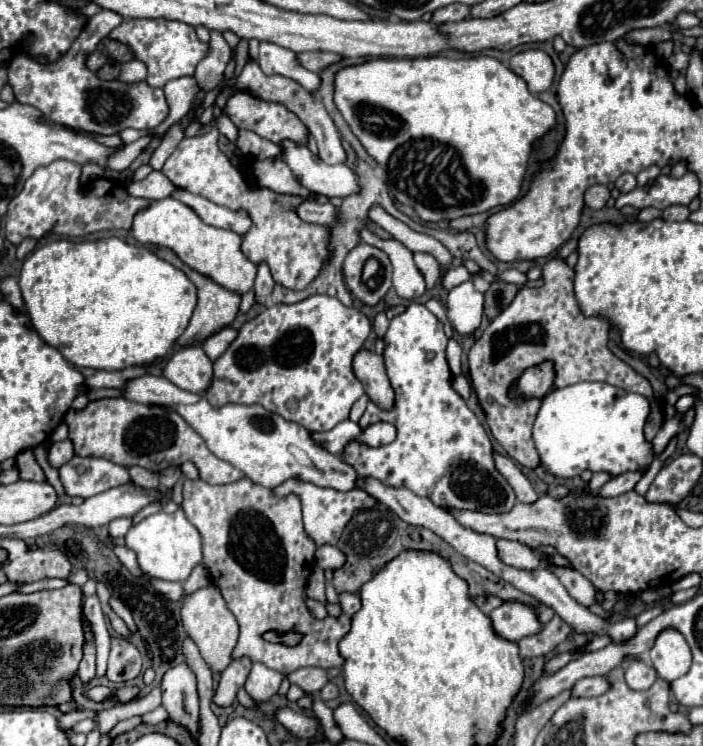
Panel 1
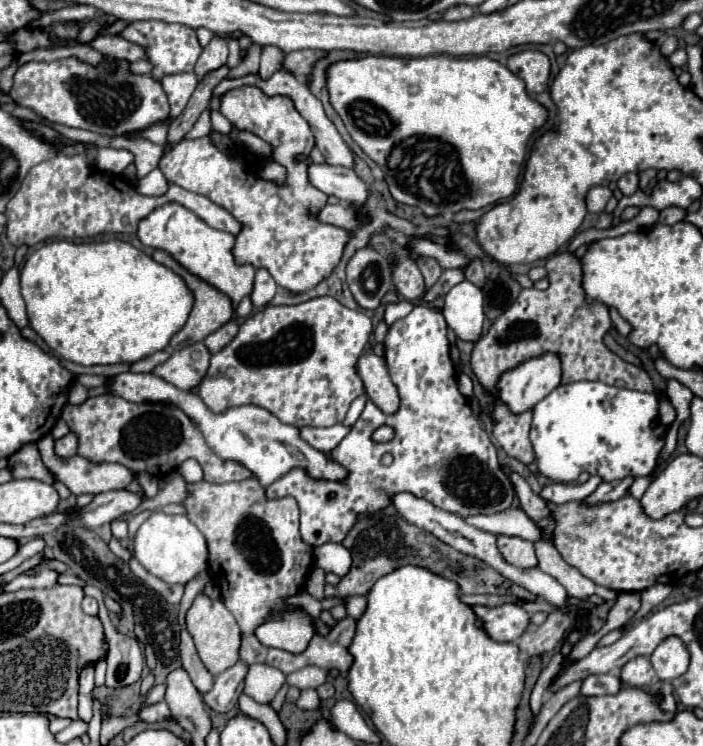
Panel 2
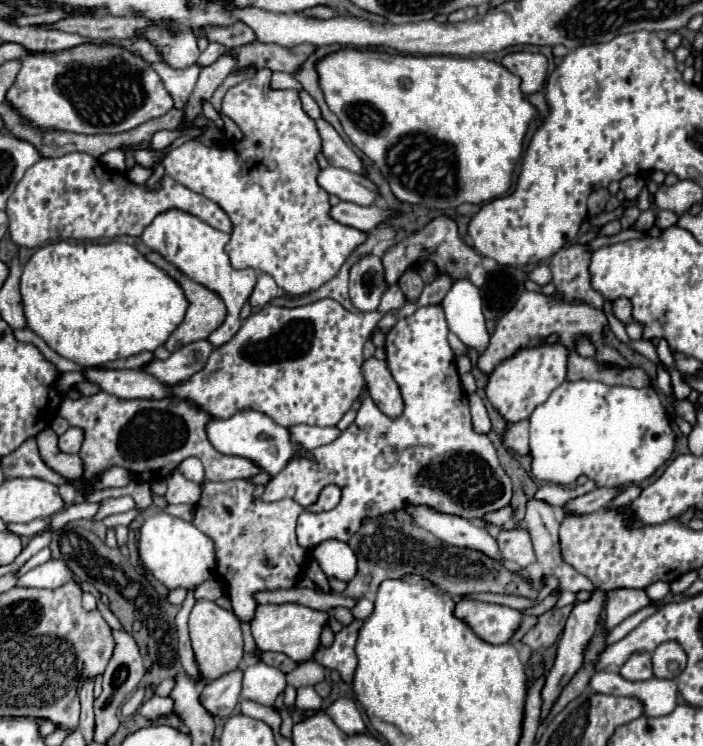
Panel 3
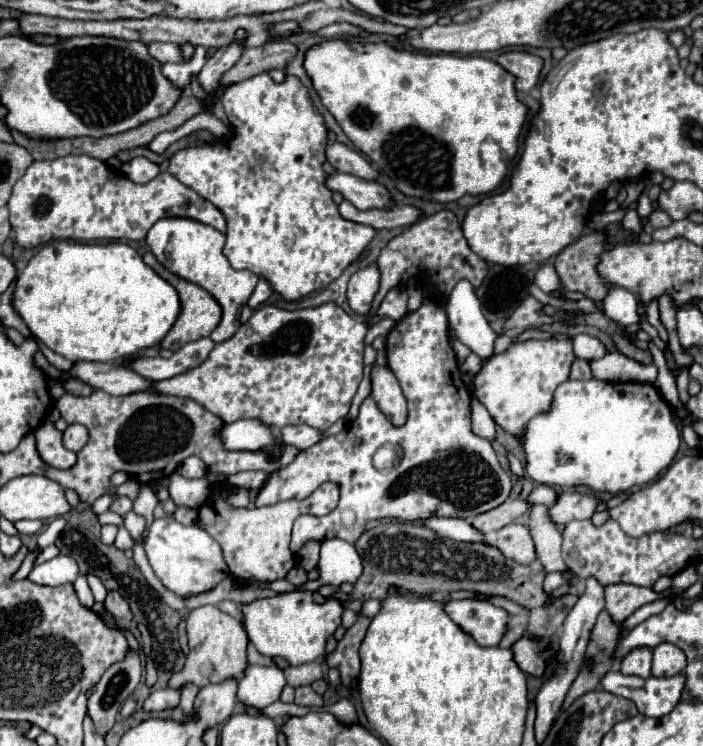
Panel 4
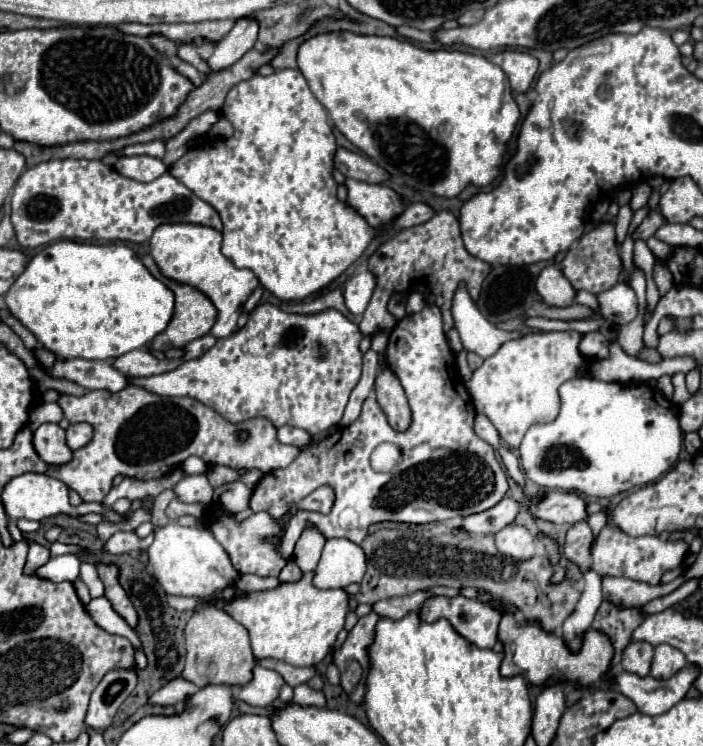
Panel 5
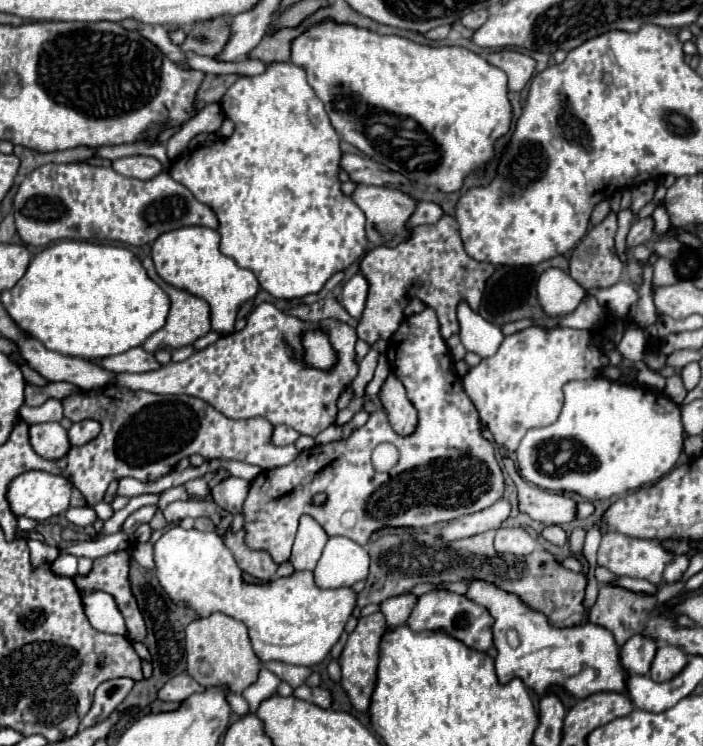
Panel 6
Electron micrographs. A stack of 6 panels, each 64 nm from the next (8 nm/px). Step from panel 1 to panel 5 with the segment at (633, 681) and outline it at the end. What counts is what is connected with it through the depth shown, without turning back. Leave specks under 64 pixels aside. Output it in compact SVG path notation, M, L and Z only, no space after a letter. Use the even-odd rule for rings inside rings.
M632 640L622 654L622 668L626 672L634 672L638 676L646 676L650 672L650 664L652 664L652 656L654 656L654 646L642 640Z

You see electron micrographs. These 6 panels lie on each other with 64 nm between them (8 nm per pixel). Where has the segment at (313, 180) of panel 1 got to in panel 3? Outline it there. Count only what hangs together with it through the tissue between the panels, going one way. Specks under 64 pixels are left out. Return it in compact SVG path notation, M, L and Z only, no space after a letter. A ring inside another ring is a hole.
M334 166L320 170L318 184L328 194L336 194L340 200L354 202L358 206L372 206L376 202L376 198L380 196L378 186L372 180L368 180L366 176L348 172L344 168L334 168Z

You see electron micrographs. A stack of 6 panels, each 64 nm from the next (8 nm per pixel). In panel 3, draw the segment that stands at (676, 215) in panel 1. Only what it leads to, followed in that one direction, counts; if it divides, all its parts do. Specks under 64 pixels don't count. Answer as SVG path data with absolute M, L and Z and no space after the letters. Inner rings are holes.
M656 210L656 224L654 226L658 226L658 228L670 228L670 226L674 226L678 222L678 218L674 216L674 212L668 212L668 210ZM660 216L662 216L662 222L660 222Z

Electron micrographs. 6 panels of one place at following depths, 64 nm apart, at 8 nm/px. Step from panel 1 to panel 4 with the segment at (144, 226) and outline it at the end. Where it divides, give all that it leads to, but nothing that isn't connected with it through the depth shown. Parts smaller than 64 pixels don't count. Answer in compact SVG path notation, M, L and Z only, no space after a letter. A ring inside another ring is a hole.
M166 218L166 220L158 220L148 236L146 242L152 250L152 254L156 256L156 260L166 266L172 274L180 276L186 282L198 284L200 288L204 288L206 292L210 292L216 302L222 306L222 320L216 326L216 330L210 334L210 338L214 342L224 342L228 340L238 328L238 316L240 310L246 306L252 290L258 284L258 276L250 270L234 270L228 262L228 258L222 254L222 246L224 246L226 236L222 232L218 232L216 228L196 222L196 220L188 220L188 218Z

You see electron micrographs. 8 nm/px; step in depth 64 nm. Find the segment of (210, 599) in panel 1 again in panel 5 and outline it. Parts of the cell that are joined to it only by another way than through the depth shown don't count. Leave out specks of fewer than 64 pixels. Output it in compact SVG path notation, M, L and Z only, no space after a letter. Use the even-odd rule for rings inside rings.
M216 606L198 608L190 618L190 622L186 624L184 634L186 634L186 668L182 672L182 678L194 682L200 688L210 684L228 684L234 688L242 688L252 680L256 658L250 648L248 630L232 616L228 616Z

